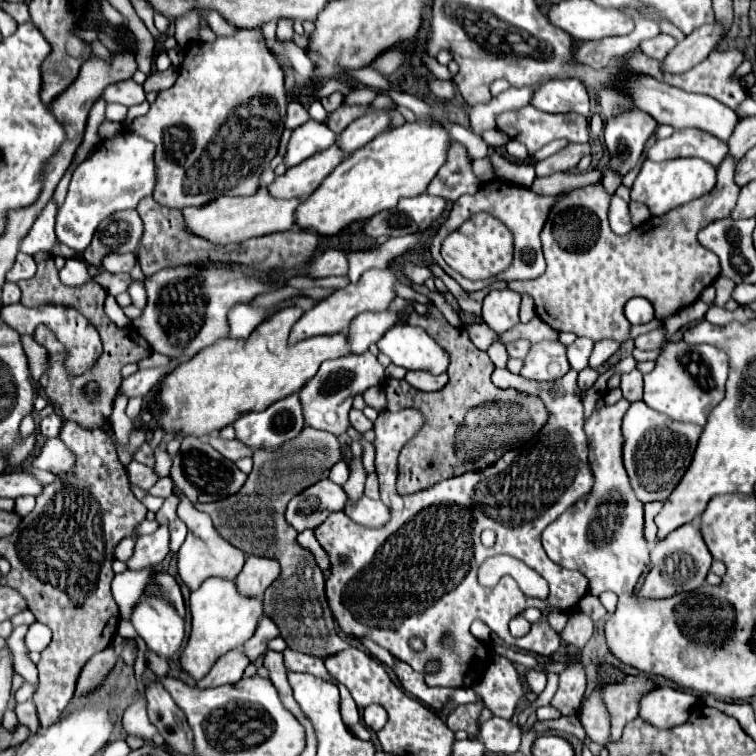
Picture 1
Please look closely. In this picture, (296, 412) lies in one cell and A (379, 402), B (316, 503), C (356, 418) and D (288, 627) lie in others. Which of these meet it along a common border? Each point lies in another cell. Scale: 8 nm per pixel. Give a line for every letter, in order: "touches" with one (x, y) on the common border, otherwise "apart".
A: apart
B: apart
C: apart
D: touches (281, 444)

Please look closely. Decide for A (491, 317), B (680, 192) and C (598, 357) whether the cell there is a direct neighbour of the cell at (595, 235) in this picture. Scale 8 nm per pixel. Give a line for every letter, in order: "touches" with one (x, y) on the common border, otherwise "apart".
A: touches (515, 291)
B: touches (691, 200)
C: touches (610, 338)

